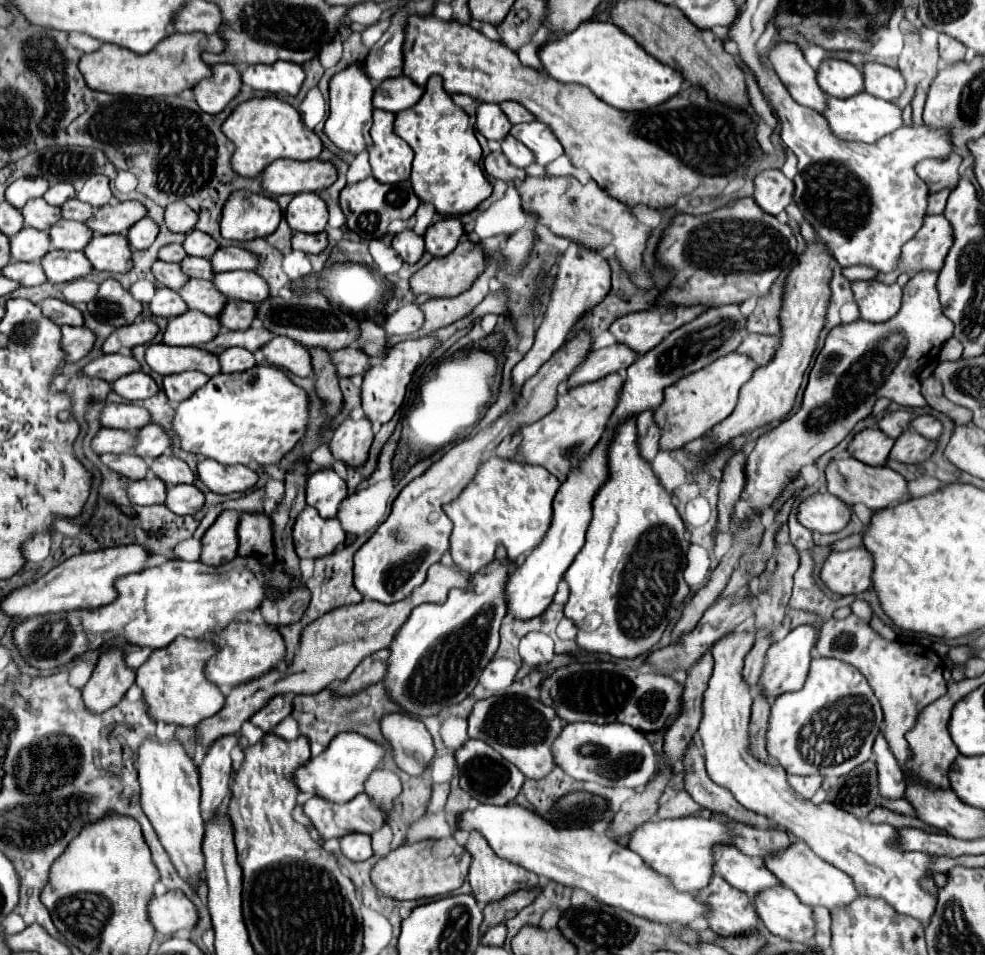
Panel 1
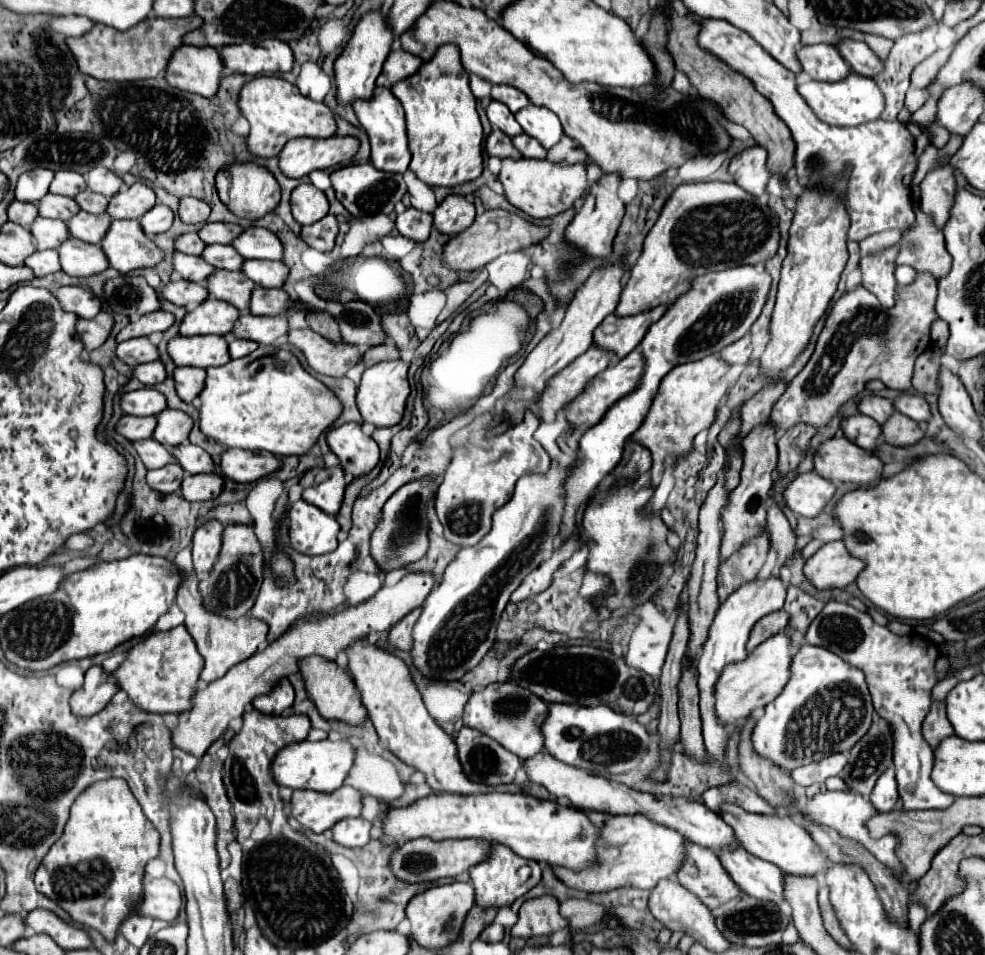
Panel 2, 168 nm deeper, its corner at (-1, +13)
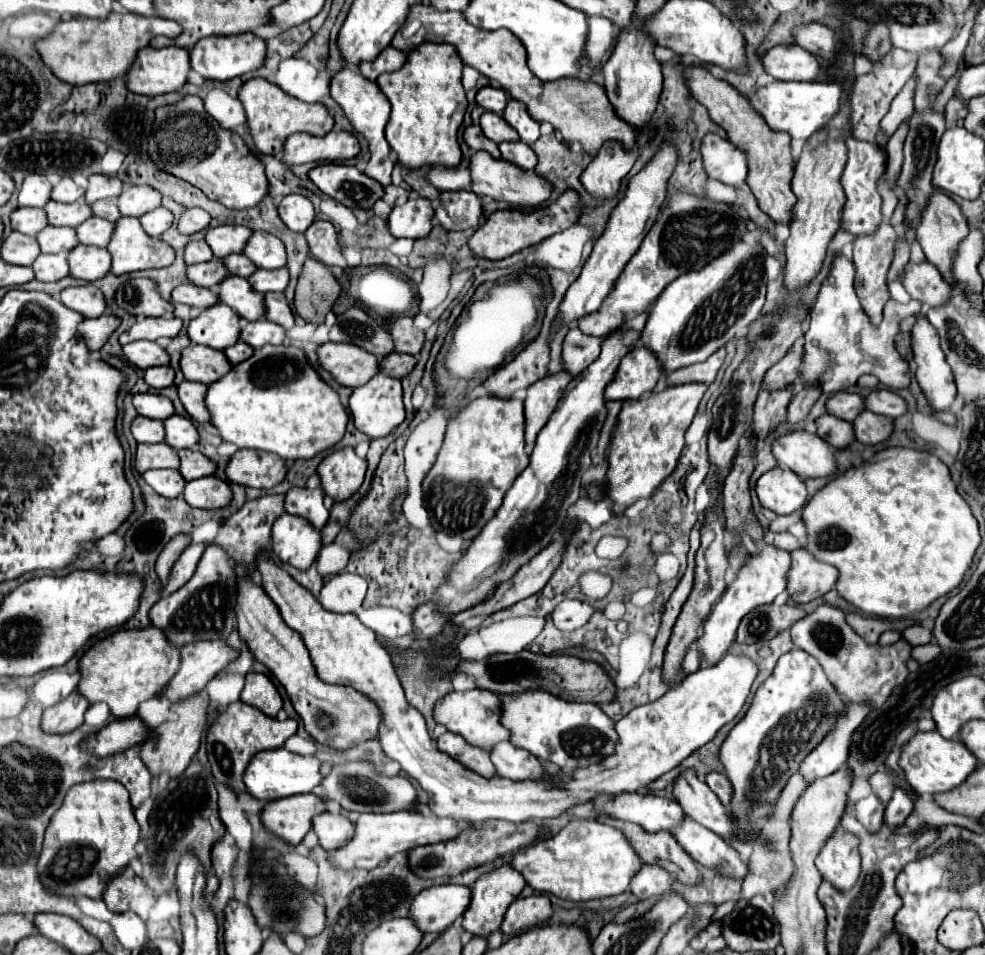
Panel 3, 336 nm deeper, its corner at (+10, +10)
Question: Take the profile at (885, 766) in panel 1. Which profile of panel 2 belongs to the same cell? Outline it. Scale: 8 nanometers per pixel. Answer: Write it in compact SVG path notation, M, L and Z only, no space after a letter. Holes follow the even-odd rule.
M888 767L888 771L884 775L880 775L880 779L876 781L876 787L870 795L870 801L880 813L894 809L894 805L898 803L898 783L894 777L894 767Z

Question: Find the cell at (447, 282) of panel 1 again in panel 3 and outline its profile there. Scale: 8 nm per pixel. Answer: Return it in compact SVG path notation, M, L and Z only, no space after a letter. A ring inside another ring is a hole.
M565 190L557 200L539 210L497 210L493 212L471 236L469 248L483 258L489 260L503 260L523 248L539 244L541 240L567 230L573 226L581 216L581 198L575 190Z

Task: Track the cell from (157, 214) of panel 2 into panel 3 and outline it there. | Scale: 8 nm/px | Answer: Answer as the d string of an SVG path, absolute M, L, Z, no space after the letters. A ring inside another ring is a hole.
M159 206L159 208L151 210L151 212L147 212L145 216L141 216L139 220L141 220L143 230L145 230L149 236L159 238L165 230L171 228L171 224L173 224L175 218L173 218L173 214L171 214L167 208Z

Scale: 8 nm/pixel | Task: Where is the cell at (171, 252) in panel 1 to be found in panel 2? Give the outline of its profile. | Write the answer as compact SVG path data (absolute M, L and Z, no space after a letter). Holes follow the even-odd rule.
M184 233L184 235L176 237L174 245L176 245L176 251L186 253L186 255L200 255L206 247L206 243L200 241L200 237L196 233Z

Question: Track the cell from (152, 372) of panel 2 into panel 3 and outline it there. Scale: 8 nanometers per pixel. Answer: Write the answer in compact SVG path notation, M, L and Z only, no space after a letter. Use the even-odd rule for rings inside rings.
M153 366L153 368L147 368L145 370L145 382L157 390L161 388L167 388L167 386L173 386L173 380L175 380L175 370L171 366Z

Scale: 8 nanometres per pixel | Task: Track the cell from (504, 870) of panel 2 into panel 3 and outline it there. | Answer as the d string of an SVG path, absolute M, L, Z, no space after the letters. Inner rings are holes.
M501 864L499 868L483 874L473 884L473 898L471 898L471 904L469 904L467 912L463 914L463 928L467 932L471 932L473 936L487 938L491 932L501 928L503 914L507 912L509 904L521 894L523 888L525 888L525 878L519 872L515 872L509 864Z

